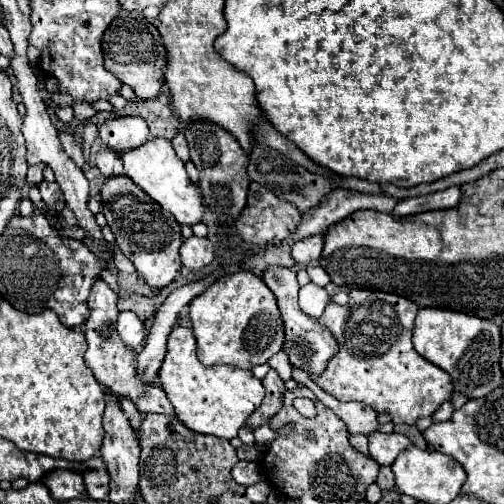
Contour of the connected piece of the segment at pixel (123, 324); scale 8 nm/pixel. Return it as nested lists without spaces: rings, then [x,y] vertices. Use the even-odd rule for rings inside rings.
[[[123,311],[123,313],[119,313],[117,333],[119,333],[119,337],[121,337],[129,347],[133,347],[135,351],[141,351],[141,349],[143,349],[145,325],[143,325],[143,321],[141,321],[133,311]]]

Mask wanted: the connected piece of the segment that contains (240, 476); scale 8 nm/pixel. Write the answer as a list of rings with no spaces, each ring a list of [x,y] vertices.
[[[239,461],[235,467],[233,467],[233,471],[231,471],[231,475],[233,475],[233,479],[237,481],[237,483],[241,483],[241,485],[253,485],[253,483],[257,483],[259,479],[261,479],[261,471],[259,471],[259,467],[257,467],[257,463],[253,463],[253,461]]]

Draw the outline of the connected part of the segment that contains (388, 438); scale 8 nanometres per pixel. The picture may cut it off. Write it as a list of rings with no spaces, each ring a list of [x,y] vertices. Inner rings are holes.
[[[371,433],[369,435],[369,457],[379,465],[391,465],[397,455],[407,449],[411,441],[399,433]]]

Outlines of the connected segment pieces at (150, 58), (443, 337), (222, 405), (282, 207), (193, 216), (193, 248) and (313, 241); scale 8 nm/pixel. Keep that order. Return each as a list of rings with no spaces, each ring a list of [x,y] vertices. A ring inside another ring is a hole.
[[[121,9],[117,19],[113,19],[107,27],[101,39],[101,47],[105,69],[121,79],[121,83],[129,85],[139,99],[155,99],[161,93],[167,55],[161,43],[161,35],[149,19],[145,19],[141,13],[123,13]]]
[[[439,307],[419,309],[413,327],[413,347],[421,357],[447,371],[453,379],[455,391],[467,395],[469,399],[485,397],[495,387],[503,385],[499,369],[501,333],[499,327],[487,319]]]
[[[175,327],[167,339],[167,355],[159,369],[159,383],[167,393],[177,419],[191,431],[221,439],[237,437],[249,415],[261,405],[265,389],[247,369],[233,365],[205,367],[195,355],[195,337],[189,327]],[[169,365],[169,367],[167,367]]]
[[[251,183],[249,195],[247,195],[247,205],[241,211],[241,215],[237,217],[235,229],[237,229],[237,235],[247,243],[253,243],[253,245],[259,245],[259,247],[269,247],[269,245],[279,247],[297,229],[297,225],[301,223],[301,217],[303,215],[297,209],[297,205],[275,197],[271,191],[267,191],[259,183]]]
[[[157,137],[157,139],[149,139],[145,141],[141,147],[133,149],[133,151],[121,151],[119,153],[123,167],[125,167],[125,175],[137,185],[141,187],[153,201],[157,201],[163,209],[171,211],[177,219],[177,223],[181,225],[195,225],[201,221],[203,217],[203,203],[201,203],[201,191],[197,185],[193,185],[187,177],[185,165],[181,163],[181,159],[177,159],[171,141],[165,137]]]
[[[189,237],[183,245],[181,245],[181,261],[183,267],[191,269],[191,271],[199,271],[205,265],[209,265],[213,261],[215,253],[213,253],[213,245],[209,239],[199,239],[199,237]]]
[[[323,233],[293,243],[293,247],[291,247],[291,257],[293,257],[299,265],[309,265],[311,261],[317,261],[317,259],[319,259],[321,249],[323,249]]]

